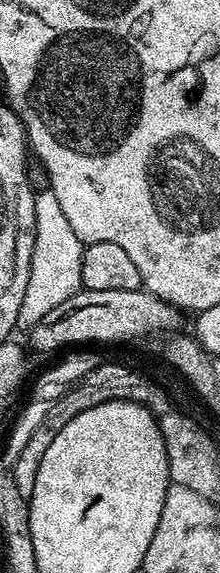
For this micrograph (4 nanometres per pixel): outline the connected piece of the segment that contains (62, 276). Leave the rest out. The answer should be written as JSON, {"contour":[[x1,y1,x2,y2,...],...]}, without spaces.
{"contour":[[50,189,40,190,35,197,35,240,33,257,29,269,29,286,25,289,25,298,21,301,19,327,29,329,49,309,57,309,61,301,73,297,83,287,81,281,81,257,85,244,73,233,65,213,61,213,61,204]]}

